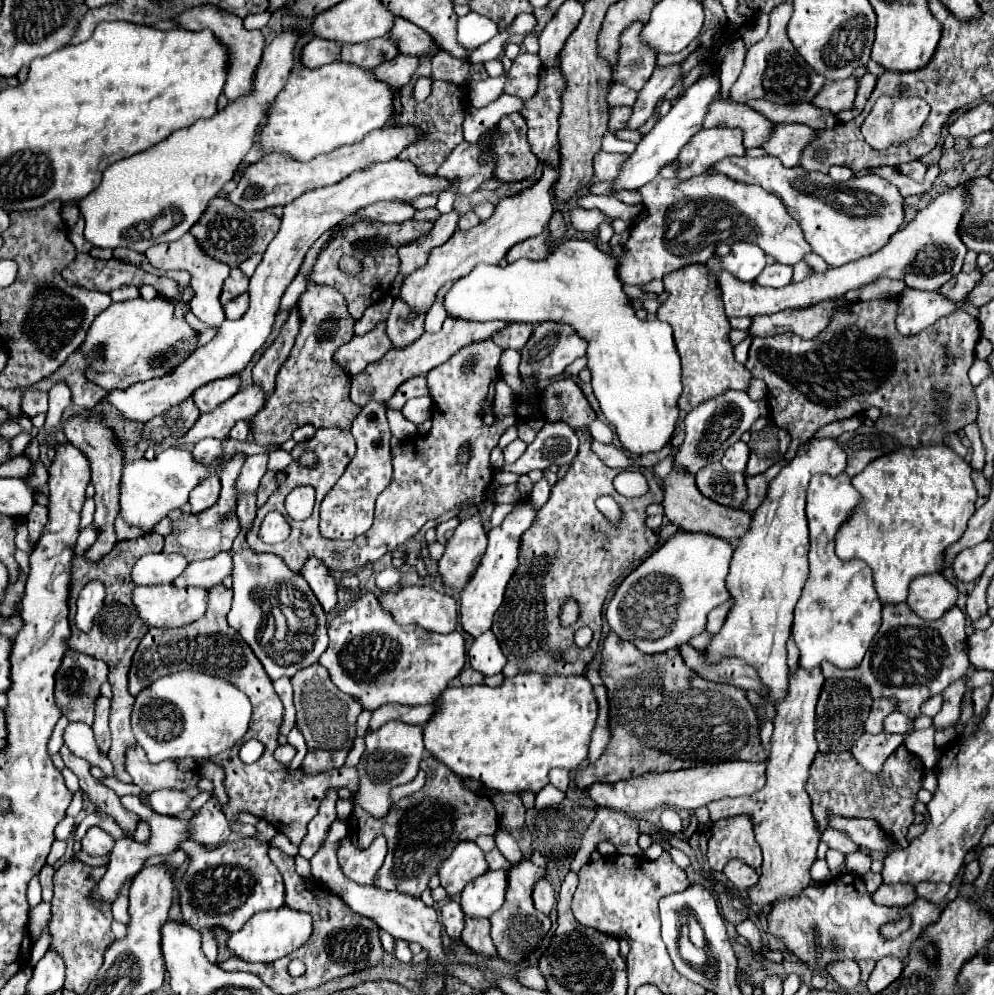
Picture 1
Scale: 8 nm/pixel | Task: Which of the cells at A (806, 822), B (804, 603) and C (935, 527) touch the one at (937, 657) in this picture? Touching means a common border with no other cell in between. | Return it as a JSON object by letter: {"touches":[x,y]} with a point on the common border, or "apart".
{"A":{"touches":[822,672]},"B":{"touches":[866,650]},"C":{"touches":[894,604]}}

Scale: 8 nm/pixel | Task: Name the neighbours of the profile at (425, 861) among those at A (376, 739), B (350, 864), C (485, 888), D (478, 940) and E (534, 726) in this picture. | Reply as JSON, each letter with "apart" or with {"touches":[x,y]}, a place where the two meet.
{"A":{"touches":[370,812]},"B":{"touches":[386,843]},"C":"apart","D":"apart","E":{"touches":[446,765]}}

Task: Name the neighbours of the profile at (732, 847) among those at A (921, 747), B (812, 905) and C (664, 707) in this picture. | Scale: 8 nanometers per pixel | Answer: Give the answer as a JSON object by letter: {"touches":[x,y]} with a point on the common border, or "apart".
{"A":"apart","B":"apart","C":"apart"}

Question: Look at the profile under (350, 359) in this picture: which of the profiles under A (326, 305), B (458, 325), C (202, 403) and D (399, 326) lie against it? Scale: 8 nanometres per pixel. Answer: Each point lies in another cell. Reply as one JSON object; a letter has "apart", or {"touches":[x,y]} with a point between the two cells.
{"A":{"touches":[337,359]},"B":{"touches":[373,361]},"C":"apart","D":{"touches":[388,334]}}

